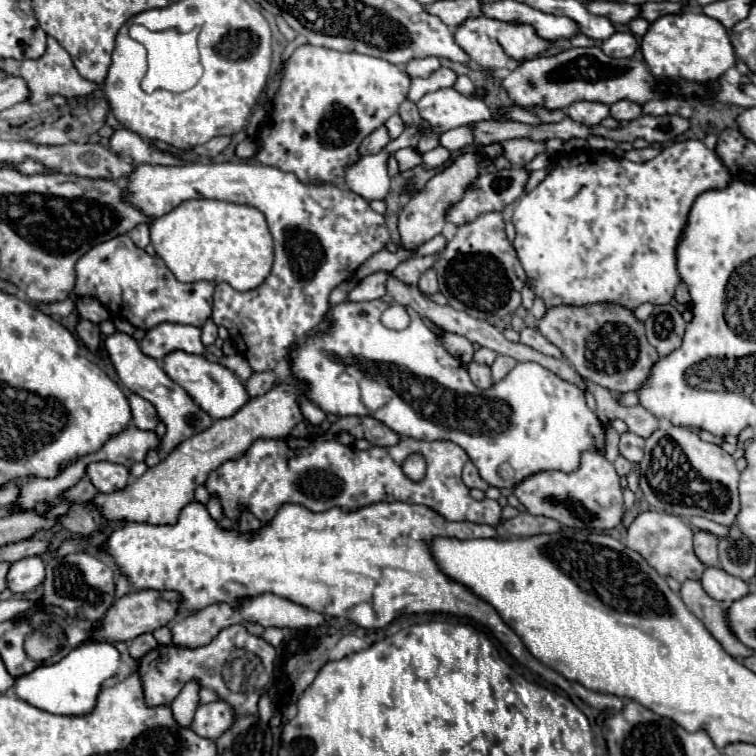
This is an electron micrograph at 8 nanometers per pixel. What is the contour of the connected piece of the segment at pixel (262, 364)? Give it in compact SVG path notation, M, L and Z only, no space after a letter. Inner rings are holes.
M187 163L187 165L137 165L127 177L125 201L141 209L147 217L161 217L189 199L219 199L239 205L251 205L265 213L269 231L275 241L275 261L267 279L251 291L235 291L227 283L215 285L213 315L217 325L227 327L229 337L241 357L245 357L253 371L273 371L279 359L285 359L291 345L313 331L329 309L329 293L345 279L349 279L373 253L381 251L389 241L389 229L385 217L375 213L369 203L355 195L351 189L337 185L301 183L293 173L285 173L277 167L261 163Z

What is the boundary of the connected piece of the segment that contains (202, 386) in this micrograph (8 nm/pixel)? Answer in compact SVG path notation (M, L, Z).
M173 351L173 353L169 353L169 357L163 357L163 371L177 385L181 385L187 391L187 395L195 401L195 405L199 405L205 413L209 413L211 419L231 417L249 401L249 395L247 395L243 383L237 381L237 377L227 367L223 367L219 363L211 363L201 355Z

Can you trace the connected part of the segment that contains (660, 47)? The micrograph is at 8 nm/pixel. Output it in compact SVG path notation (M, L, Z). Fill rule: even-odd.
M683 11L659 17L641 37L641 53L655 77L687 79L697 83L715 81L729 67L735 65L735 51L731 47L727 29L713 17L701 11Z

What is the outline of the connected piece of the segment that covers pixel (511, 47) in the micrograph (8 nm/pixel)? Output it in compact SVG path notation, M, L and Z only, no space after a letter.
M477 17L477 19L469 19L461 25L455 27L453 37L457 41L457 45L469 55L469 59L487 71L495 71L495 69L517 69L523 61L529 61L533 57L537 57L541 51L545 51L547 47L551 47L553 43L543 41L537 37L537 33L533 31L533 27L529 25L511 25L511 23L503 23L503 21L495 21L489 17Z

